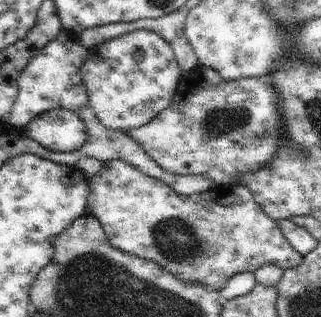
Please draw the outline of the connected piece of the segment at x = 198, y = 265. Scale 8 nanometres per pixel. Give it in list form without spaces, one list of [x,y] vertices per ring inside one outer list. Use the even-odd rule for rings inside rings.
[[[113,160],[103,162],[103,169],[99,173],[90,176],[88,179],[89,195],[88,195],[88,209],[97,218],[101,224],[103,231],[106,233],[107,241],[117,249],[133,254],[140,258],[147,258],[148,260],[157,262],[162,268],[169,270],[177,279],[182,279],[186,282],[197,282],[204,285],[207,289],[219,291],[231,277],[241,273],[253,273],[265,264],[275,264],[282,267],[284,270],[297,267],[303,256],[299,253],[283,235],[283,232],[277,225],[276,220],[271,219],[264,211],[257,205],[253,199],[251,190],[247,186],[231,186],[231,187],[213,187],[201,193],[194,193],[188,196],[177,194],[165,181],[155,179],[154,177],[145,175],[140,169],[125,163],[123,160]]]

